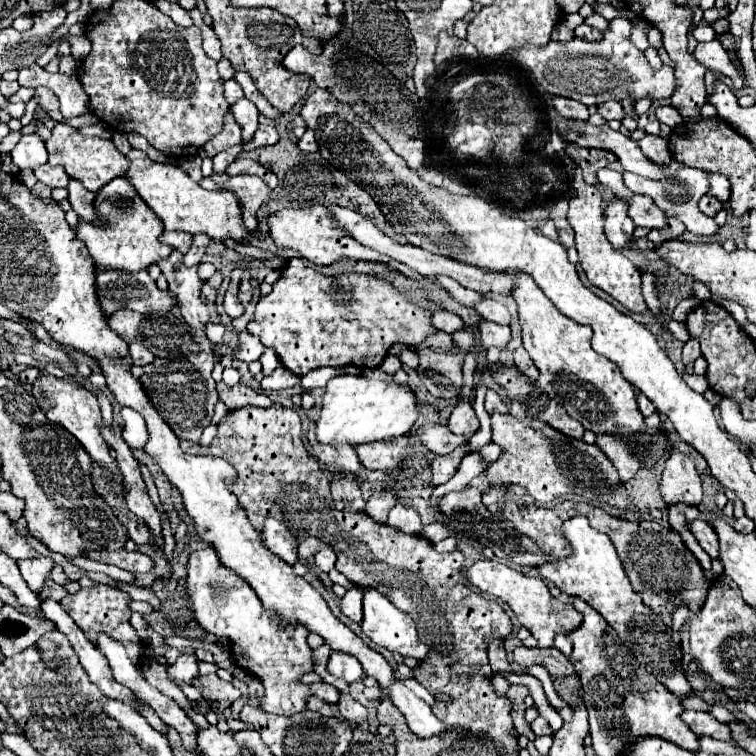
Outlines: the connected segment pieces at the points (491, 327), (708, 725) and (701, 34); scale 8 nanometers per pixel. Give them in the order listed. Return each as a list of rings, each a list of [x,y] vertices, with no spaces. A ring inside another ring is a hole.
[[[490,321],[480,323],[480,349],[482,351],[488,351],[490,347],[498,347],[500,351],[504,351],[508,341],[510,341],[510,327],[490,323]]]
[[[684,711],[682,719],[688,723],[688,727],[696,733],[696,735],[708,735],[720,741],[732,741],[730,737],[730,729],[728,725],[716,721],[710,713],[698,713],[698,711]]]
[[[698,25],[692,31],[692,35],[694,35],[696,41],[712,41],[712,39],[716,39],[716,31],[712,29],[712,25]]]

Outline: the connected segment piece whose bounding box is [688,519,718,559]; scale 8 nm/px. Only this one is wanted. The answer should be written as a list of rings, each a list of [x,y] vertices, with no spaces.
[[[694,519],[692,523],[688,523],[692,535],[696,537],[696,541],[700,543],[700,547],[712,557],[712,559],[718,559],[718,537],[716,533],[712,531],[710,523],[702,521],[702,519]]]

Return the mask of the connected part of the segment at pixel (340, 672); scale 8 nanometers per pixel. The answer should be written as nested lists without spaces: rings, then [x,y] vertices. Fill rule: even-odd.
[[[332,653],[330,661],[328,661],[328,673],[332,673],[334,677],[344,679],[348,685],[356,683],[362,679],[362,667],[356,661],[356,657],[346,655],[346,653]]]

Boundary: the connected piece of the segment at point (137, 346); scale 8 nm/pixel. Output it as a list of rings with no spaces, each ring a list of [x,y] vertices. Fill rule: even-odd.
[[[130,343],[128,351],[130,351],[134,365],[146,365],[146,363],[152,363],[152,359],[154,359],[154,355],[142,343]]]

